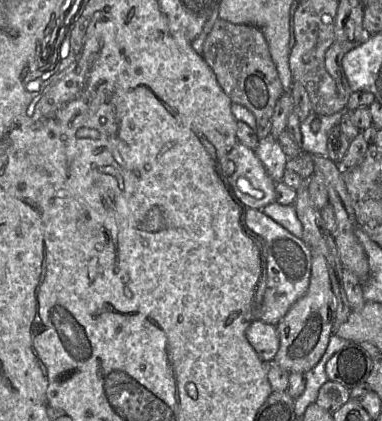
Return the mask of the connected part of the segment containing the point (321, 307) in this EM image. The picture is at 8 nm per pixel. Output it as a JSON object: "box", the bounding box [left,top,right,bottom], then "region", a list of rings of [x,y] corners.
{"box":[270,252,335,373],"region":[[[313,252],[311,276],[306,293],[299,298],[277,324],[279,337],[278,351],[270,364],[276,364],[283,370],[307,373],[321,359],[329,339],[332,335],[332,326],[335,318],[335,300],[329,276],[329,267],[326,257]]]}

